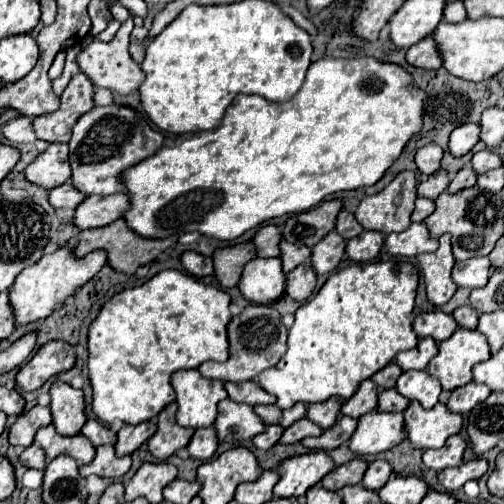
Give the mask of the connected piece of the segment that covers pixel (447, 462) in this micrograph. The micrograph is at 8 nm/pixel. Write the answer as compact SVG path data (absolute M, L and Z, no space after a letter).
M449 436L445 446L437 448L437 450L425 450L423 452L423 464L431 470L445 470L449 466L459 466L463 460L463 452L465 452L465 440L461 440L459 436Z

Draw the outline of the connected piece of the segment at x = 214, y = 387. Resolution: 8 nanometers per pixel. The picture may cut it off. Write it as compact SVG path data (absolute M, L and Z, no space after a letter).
M179 370L171 376L171 386L177 394L177 424L197 428L211 426L217 416L217 402L227 398L221 380L203 378L197 370Z

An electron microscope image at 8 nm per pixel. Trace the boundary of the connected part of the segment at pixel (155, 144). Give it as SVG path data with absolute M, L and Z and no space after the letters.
M109 104L95 106L83 114L73 126L73 136L69 140L69 162L71 162L71 182L85 194L117 194L125 192L125 184L117 180L125 168L139 164L141 160L153 156L165 142L165 136L149 126L149 122L139 116L129 106Z

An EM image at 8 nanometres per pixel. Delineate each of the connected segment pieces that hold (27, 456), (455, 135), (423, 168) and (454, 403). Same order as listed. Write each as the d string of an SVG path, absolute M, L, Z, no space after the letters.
M29 446L21 452L19 456L19 462L27 468L37 468L37 470L43 470L45 468L45 452L39 448L39 446Z
M463 124L451 132L449 152L453 156L465 156L479 140L479 124Z
M427 144L427 146L423 146L423 148L417 150L415 164L417 164L417 168L419 168L421 174L429 176L429 174L433 174L433 172L439 170L441 158L443 158L443 150L437 144Z
M469 382L461 388L455 388L451 392L451 396L447 398L445 406L449 406L451 412L457 412L457 414L467 414L473 406L477 406L479 402L483 402L487 396L491 394L491 390L483 384L477 384L477 382Z

